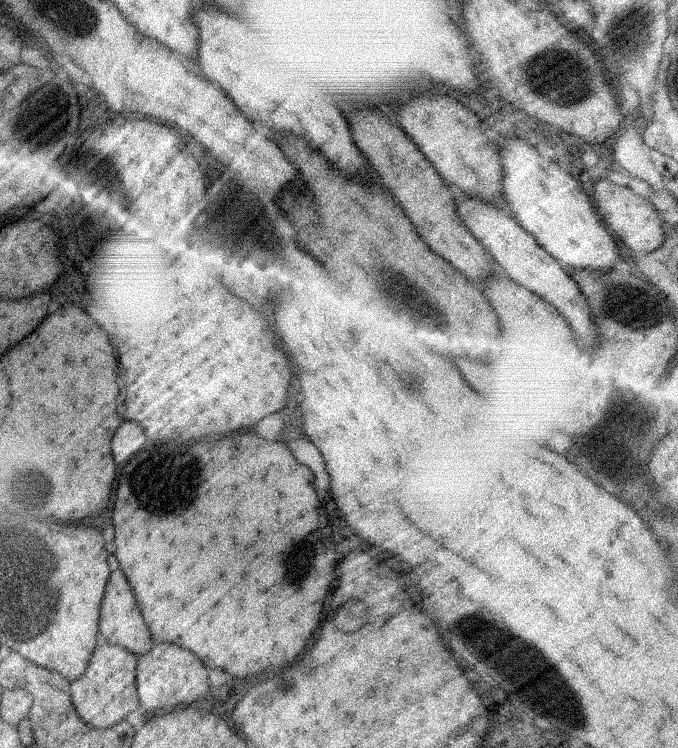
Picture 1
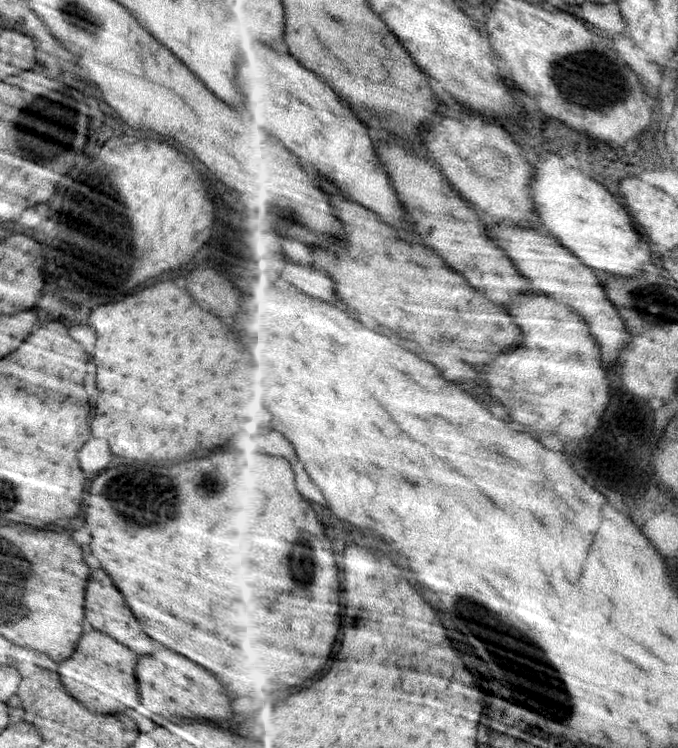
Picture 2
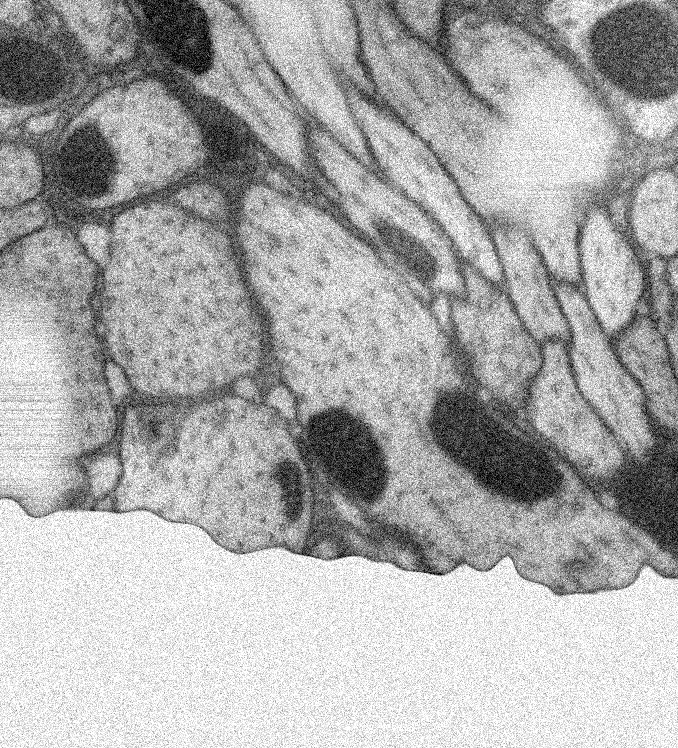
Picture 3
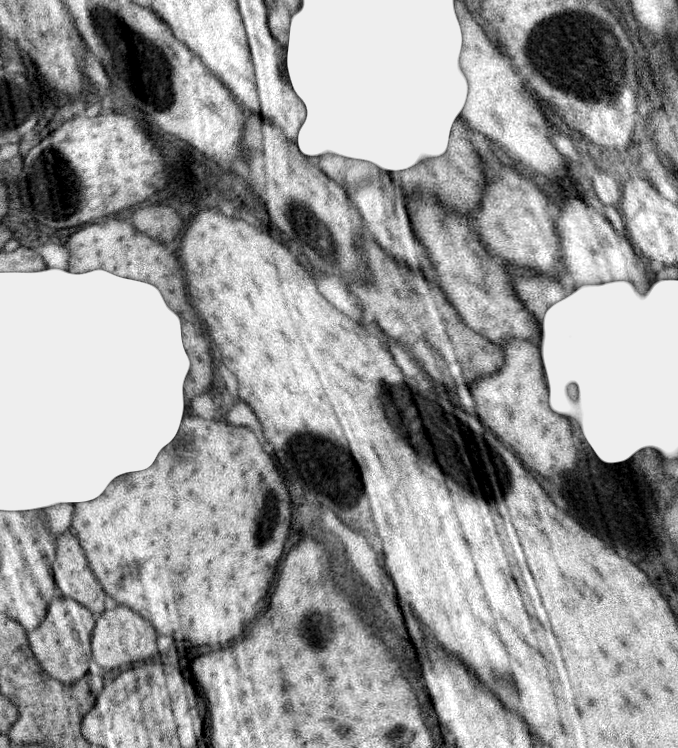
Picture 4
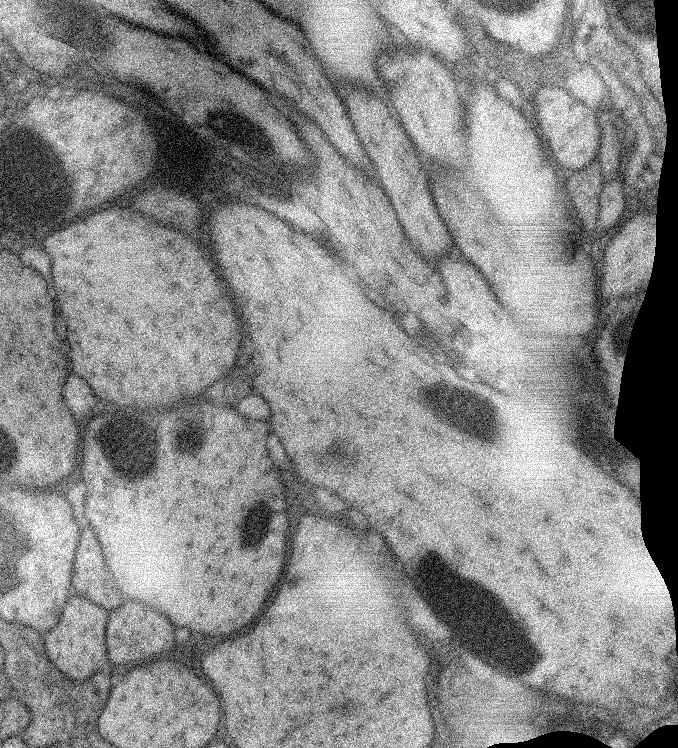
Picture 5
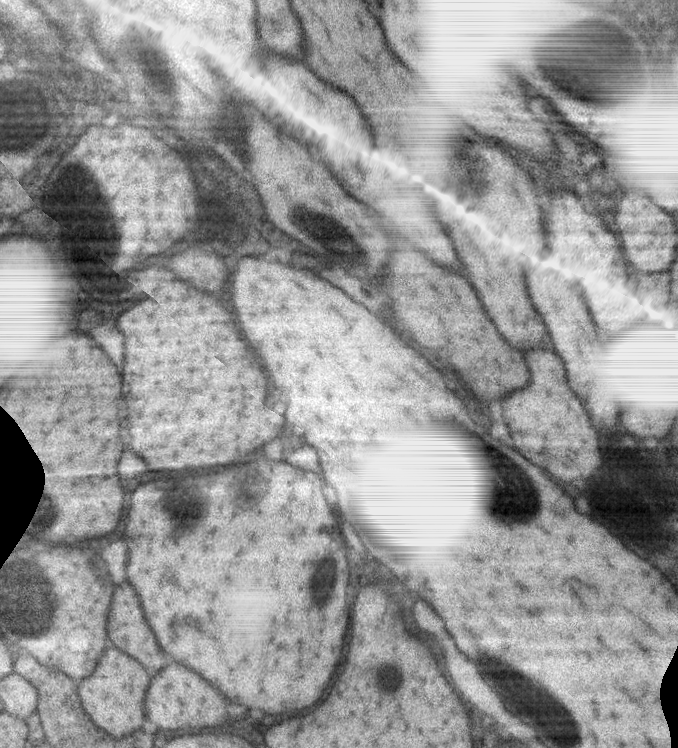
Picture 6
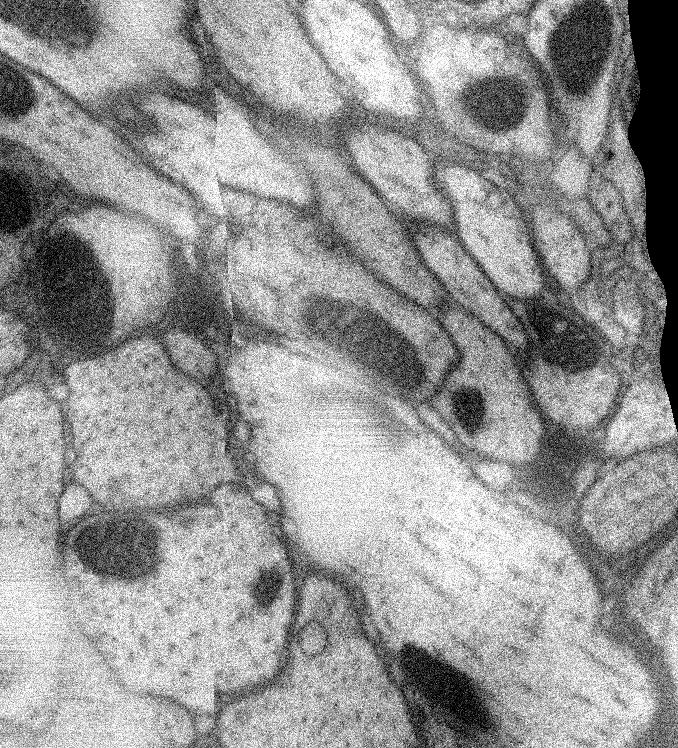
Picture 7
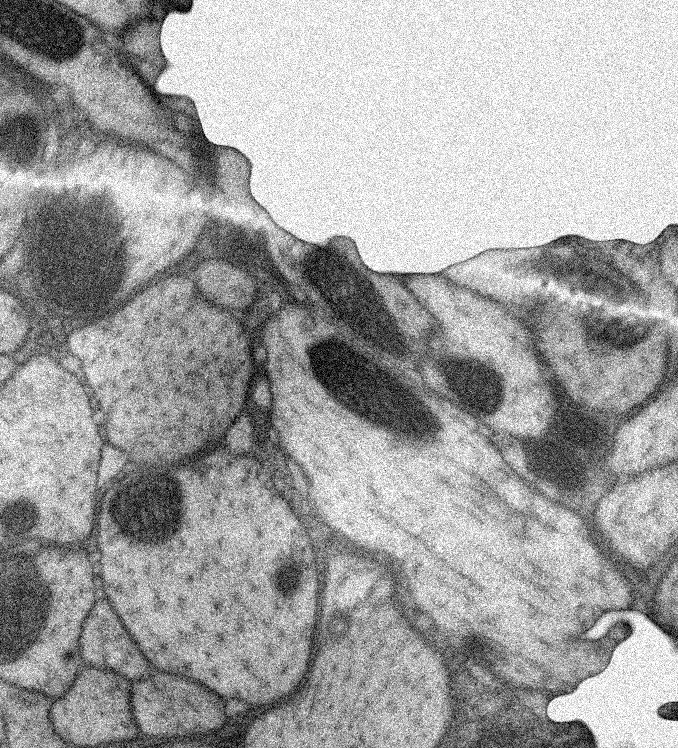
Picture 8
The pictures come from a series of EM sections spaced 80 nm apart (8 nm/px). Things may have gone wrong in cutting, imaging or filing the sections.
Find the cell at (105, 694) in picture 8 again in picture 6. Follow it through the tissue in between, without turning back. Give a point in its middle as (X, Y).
(113, 698)

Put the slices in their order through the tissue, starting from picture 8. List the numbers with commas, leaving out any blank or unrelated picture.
8, 7, 1, 2, 5, 6, 4, 3

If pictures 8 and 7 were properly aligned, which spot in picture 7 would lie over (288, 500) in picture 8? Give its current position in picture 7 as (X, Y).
(279, 525)

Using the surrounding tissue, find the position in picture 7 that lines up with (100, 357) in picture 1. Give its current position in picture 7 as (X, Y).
(49, 428)

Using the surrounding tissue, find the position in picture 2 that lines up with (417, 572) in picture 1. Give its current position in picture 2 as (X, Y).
(410, 551)

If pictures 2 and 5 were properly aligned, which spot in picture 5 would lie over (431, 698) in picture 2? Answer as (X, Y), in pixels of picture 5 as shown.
(375, 666)

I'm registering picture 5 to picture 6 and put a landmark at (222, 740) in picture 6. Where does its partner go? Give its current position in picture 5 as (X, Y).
(165, 665)

